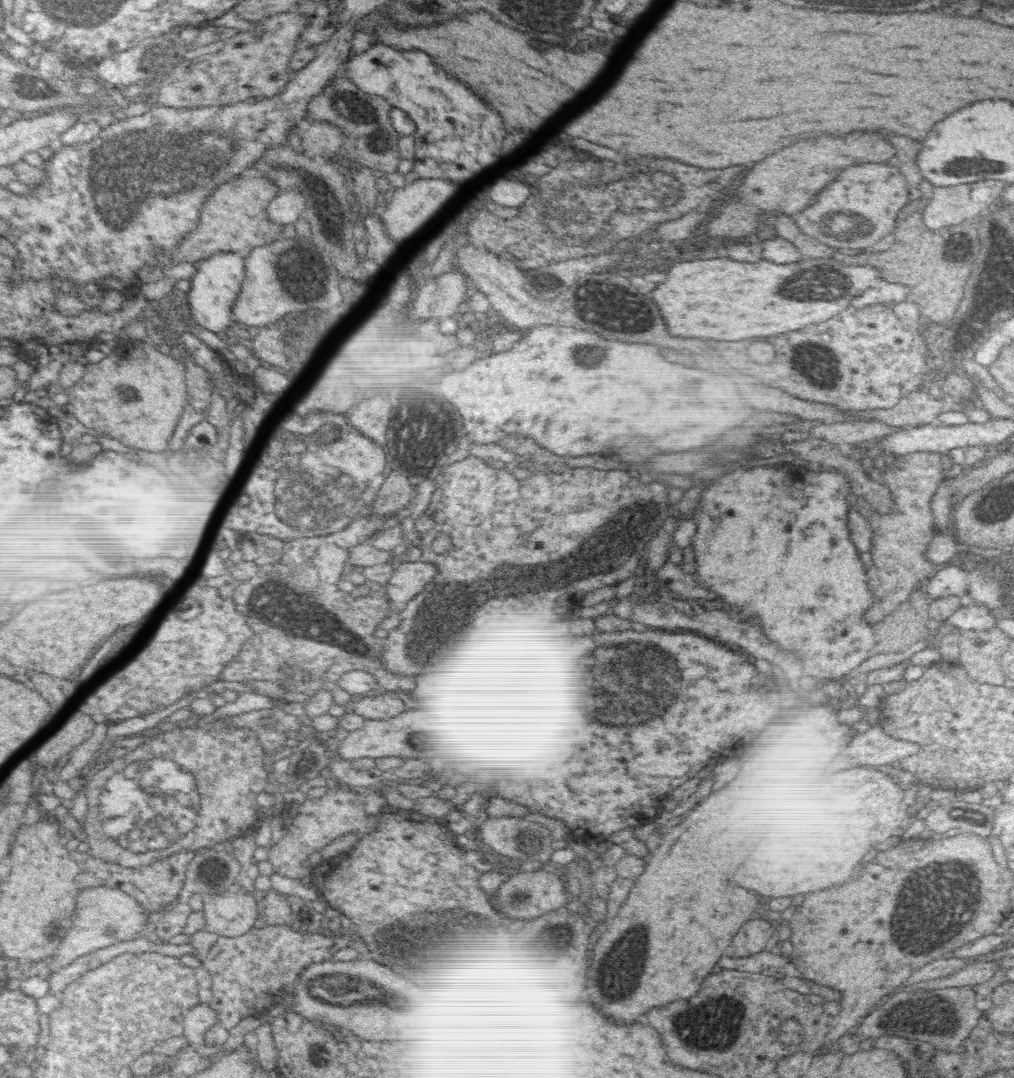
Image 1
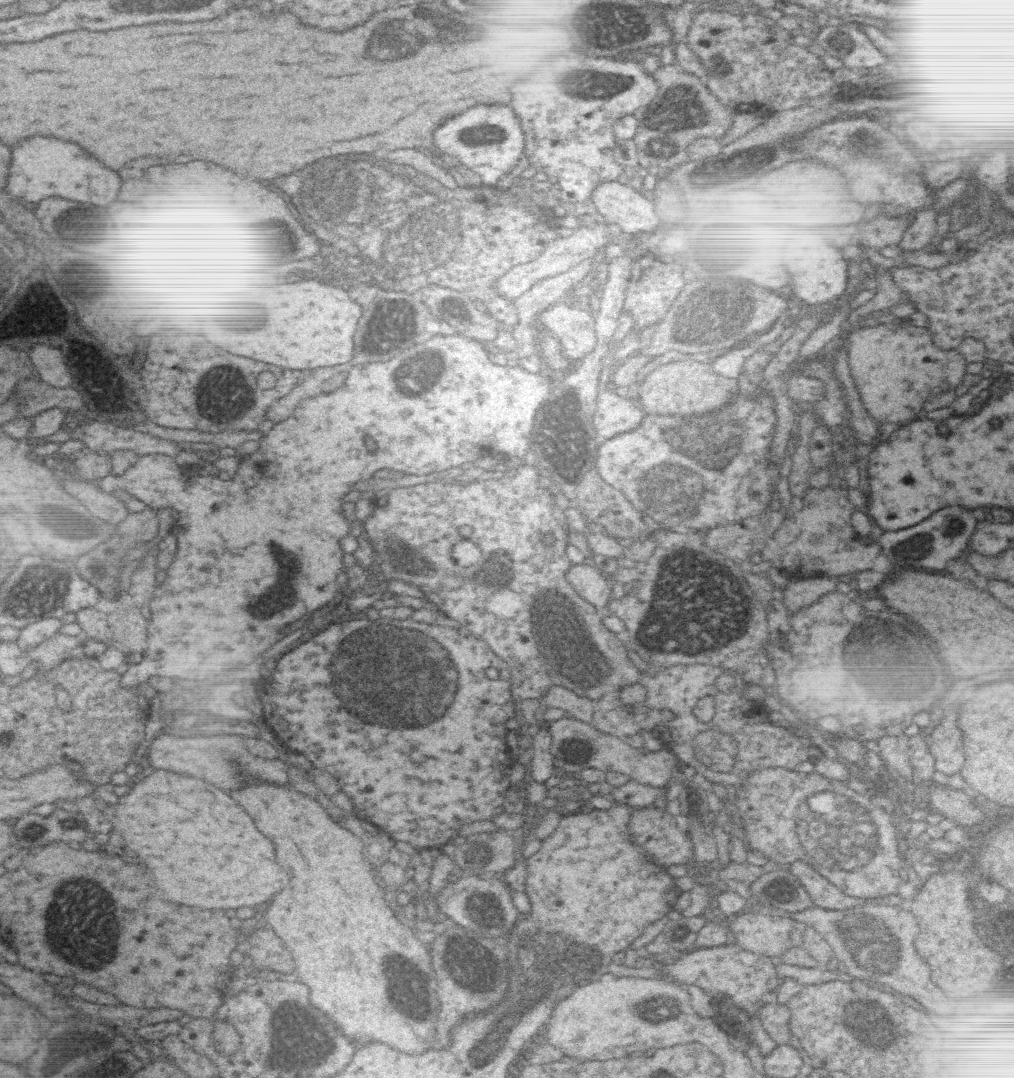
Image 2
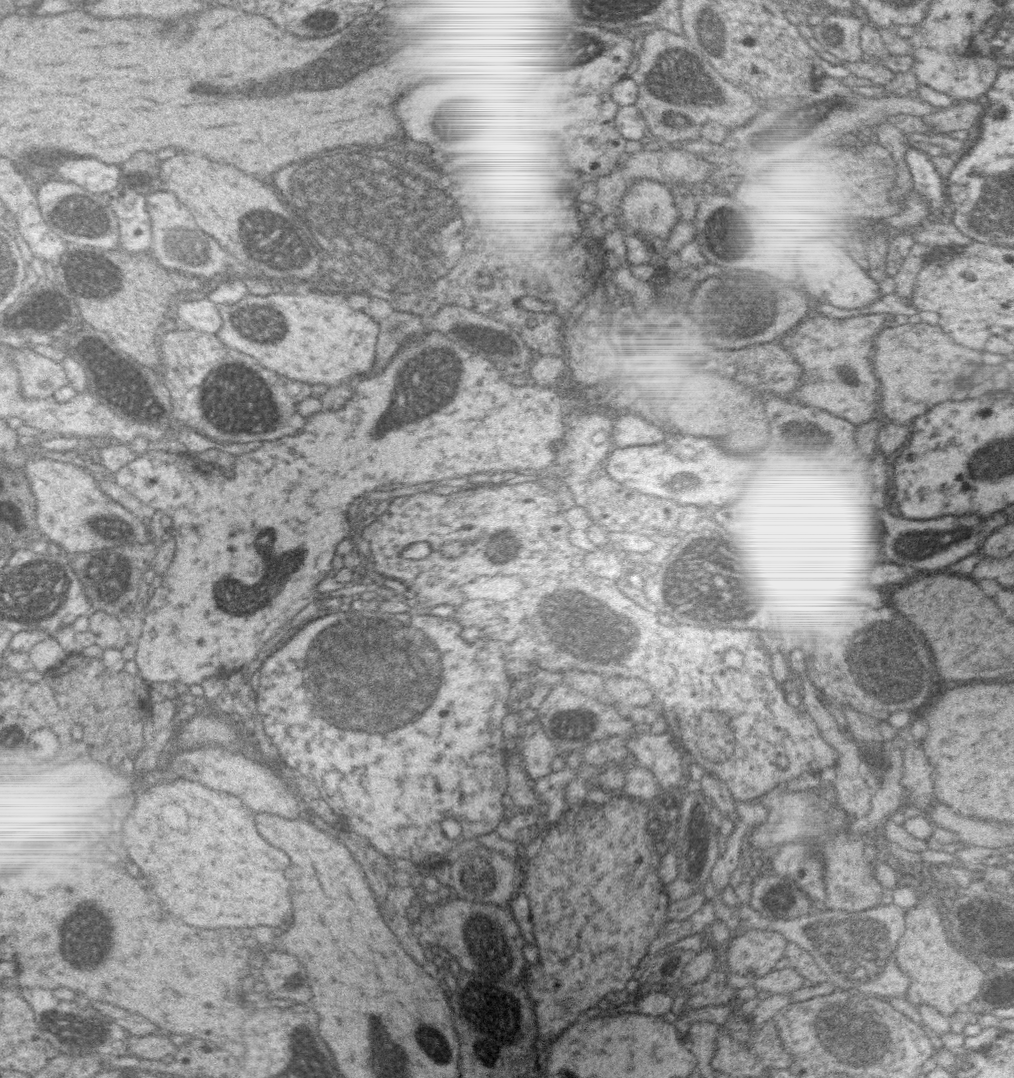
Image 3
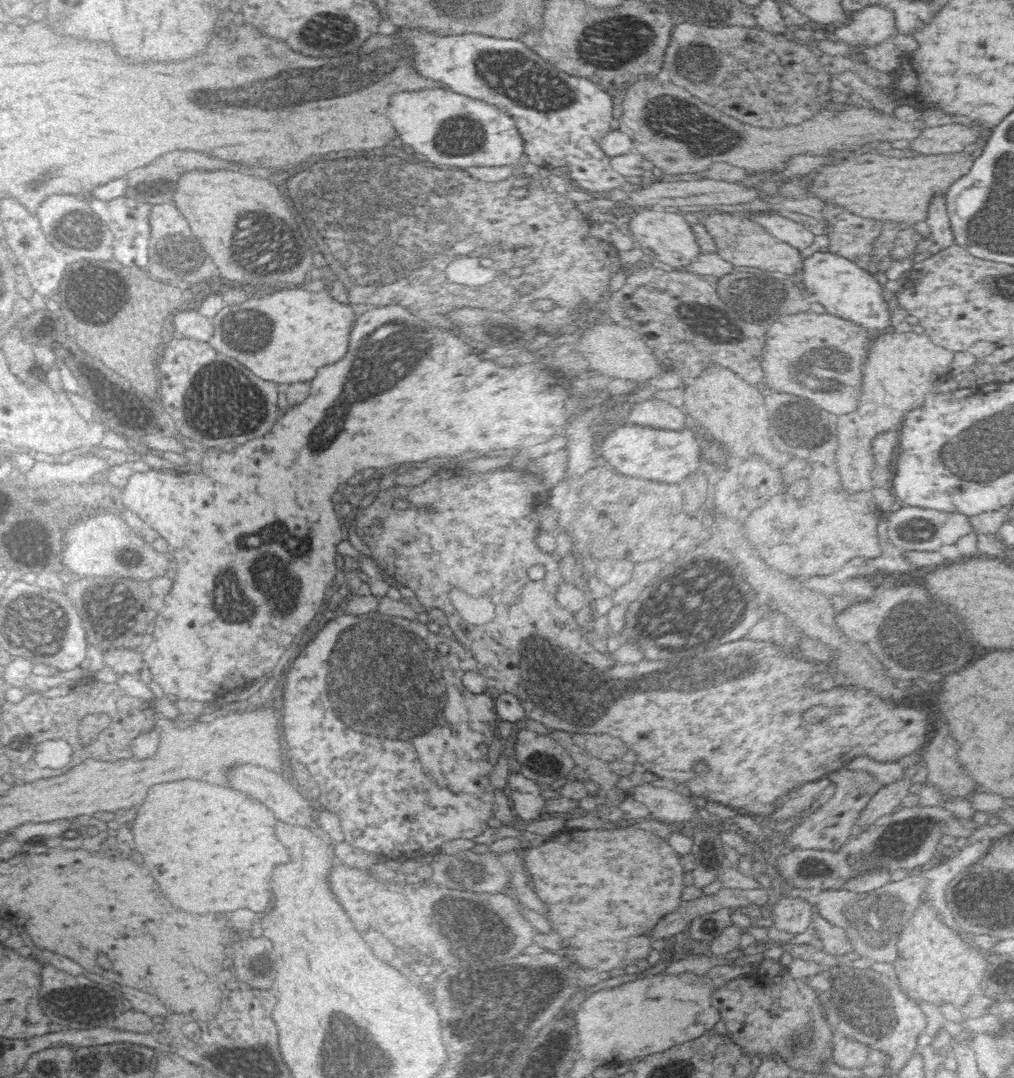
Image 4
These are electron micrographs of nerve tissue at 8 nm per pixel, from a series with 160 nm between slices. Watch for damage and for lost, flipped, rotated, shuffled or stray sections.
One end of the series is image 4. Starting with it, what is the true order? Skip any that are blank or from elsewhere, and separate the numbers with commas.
4, 3, 2, 1

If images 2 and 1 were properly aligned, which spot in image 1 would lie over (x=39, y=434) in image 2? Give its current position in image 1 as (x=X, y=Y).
(x=1010, y=416)

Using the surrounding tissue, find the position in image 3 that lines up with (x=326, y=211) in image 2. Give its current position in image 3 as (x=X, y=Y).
(x=314, y=213)

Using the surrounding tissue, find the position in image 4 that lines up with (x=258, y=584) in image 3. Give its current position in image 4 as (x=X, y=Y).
(x=261, y=592)

